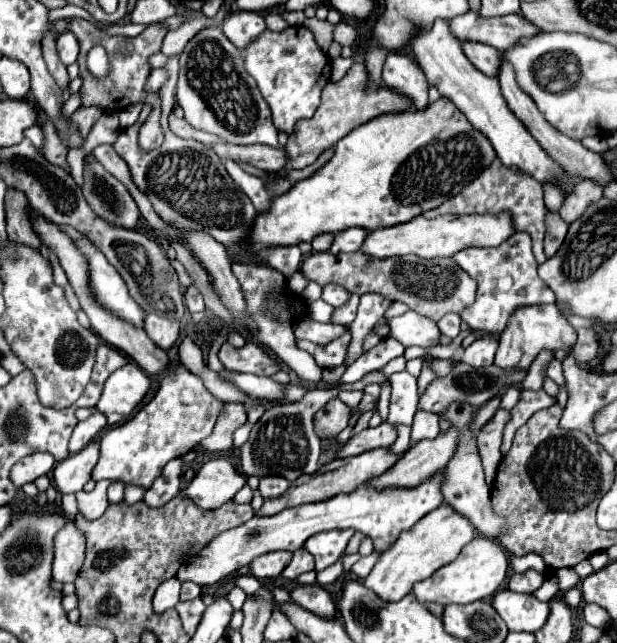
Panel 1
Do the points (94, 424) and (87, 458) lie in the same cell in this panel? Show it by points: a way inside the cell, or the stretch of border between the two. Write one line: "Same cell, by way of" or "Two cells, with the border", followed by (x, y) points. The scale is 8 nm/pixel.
Two cells, with the border (70, 454), (77, 454), (77, 452), (80, 452), (83, 448), (85, 448), (85, 446), (87, 446), (89, 442), (92, 442), (94, 439), (99, 438)

